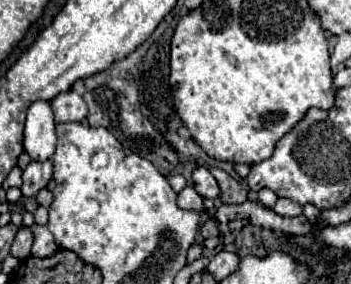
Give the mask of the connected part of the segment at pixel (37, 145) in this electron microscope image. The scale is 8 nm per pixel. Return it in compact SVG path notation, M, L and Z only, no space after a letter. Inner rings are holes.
M33 102L27 110L23 148L31 160L45 162L55 152L55 120L49 102Z

